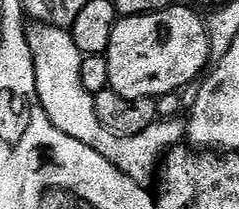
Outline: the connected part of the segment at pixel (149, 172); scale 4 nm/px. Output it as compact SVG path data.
M35 21L26 26L26 39L34 61L38 102L44 108L48 120L52 120L52 124L60 128L64 136L72 136L72 140L88 144L88 148L100 152L100 156L104 156L108 164L124 172L124 176L143 184L149 183L149 178L151 181L155 177L166 153L175 146L183 145L187 137L186 122L178 116L153 122L147 130L136 136L116 136L100 124L94 107L94 95L85 90L81 80L84 55L80 52L80 48L76 48L76 40L69 30Z

